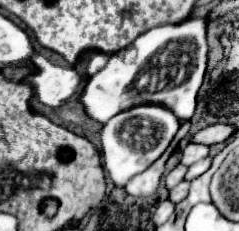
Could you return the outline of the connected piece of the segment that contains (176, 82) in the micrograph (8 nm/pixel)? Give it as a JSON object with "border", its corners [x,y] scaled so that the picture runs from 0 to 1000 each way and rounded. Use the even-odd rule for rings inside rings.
{"border":[[[862,69],[787,78],[753,104],[678,104],[611,130],[536,208],[477,234],[452,286],[351,372],[343,442],[368,502],[444,537],[502,476],[536,476],[577,450],[669,450],[720,468],[753,519],[795,519],[820,476],[820,407],[862,320],[862,104]]]}

